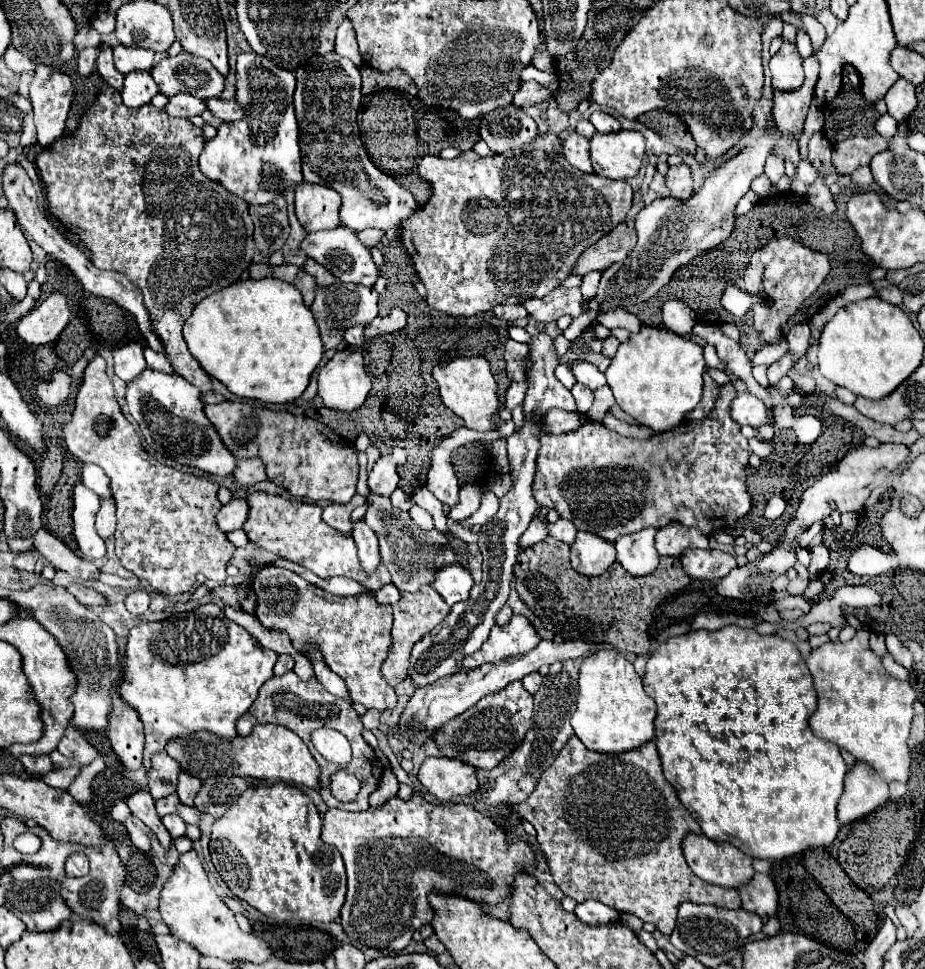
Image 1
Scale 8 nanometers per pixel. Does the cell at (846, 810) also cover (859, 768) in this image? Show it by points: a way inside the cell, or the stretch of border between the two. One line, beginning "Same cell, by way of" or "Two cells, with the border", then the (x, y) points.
Same cell, by way of (856, 790)

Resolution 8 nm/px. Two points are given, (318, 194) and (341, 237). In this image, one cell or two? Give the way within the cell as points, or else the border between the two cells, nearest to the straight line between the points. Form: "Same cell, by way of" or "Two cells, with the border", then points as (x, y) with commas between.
Two cells, with the border (308, 233), (320, 230), (335, 229), (335, 227), (338, 227), (342, 224)

